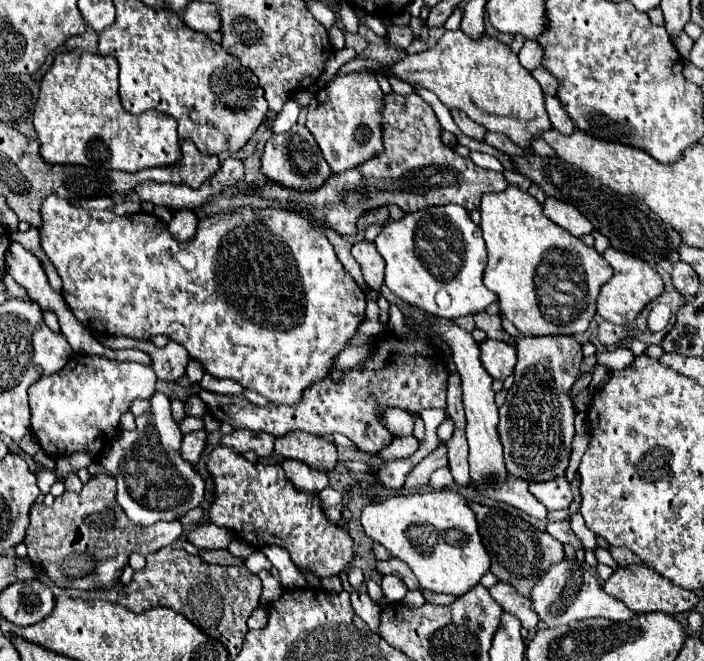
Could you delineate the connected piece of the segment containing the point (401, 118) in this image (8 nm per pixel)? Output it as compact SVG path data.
M385 94L381 116L385 150L361 166L345 172L331 172L329 180L311 192L297 192L271 180L265 180L261 188L251 184L245 192L265 200L277 200L283 208L287 208L289 202L299 202L299 206L311 216L315 228L323 226L341 236L355 236L357 220L373 208L397 204L403 212L417 212L429 206L459 204L471 212L479 210L483 194L505 190L507 180L501 172L479 168L471 158L459 156L453 148L441 142L443 128L431 106L419 94Z

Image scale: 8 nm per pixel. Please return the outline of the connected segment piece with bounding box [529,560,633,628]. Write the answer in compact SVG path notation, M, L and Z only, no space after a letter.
M561 560L559 564L553 564L531 588L529 596L533 602L533 610L537 612L537 616L547 628L569 624L575 620L585 620L585 618L597 618L597 616L613 622L623 622L633 616L633 612L625 608L625 604L605 594L599 580L577 560Z

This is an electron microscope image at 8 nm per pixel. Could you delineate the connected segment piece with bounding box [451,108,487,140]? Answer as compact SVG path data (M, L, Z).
M453 108L453 110L451 110L451 116L453 116L455 124L457 124L459 130L461 130L465 136L475 138L475 140L483 140L483 136L485 136L487 130L485 130L485 128L479 128L479 124L473 124L465 112Z

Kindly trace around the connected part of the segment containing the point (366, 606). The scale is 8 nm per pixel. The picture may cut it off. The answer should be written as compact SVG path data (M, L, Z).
M353 590L353 592L351 592L351 604L353 604L353 610L361 616L361 620L365 620L365 624L367 624L373 632L377 632L381 608L369 598L369 594L367 594L367 592L359 592L359 590Z

